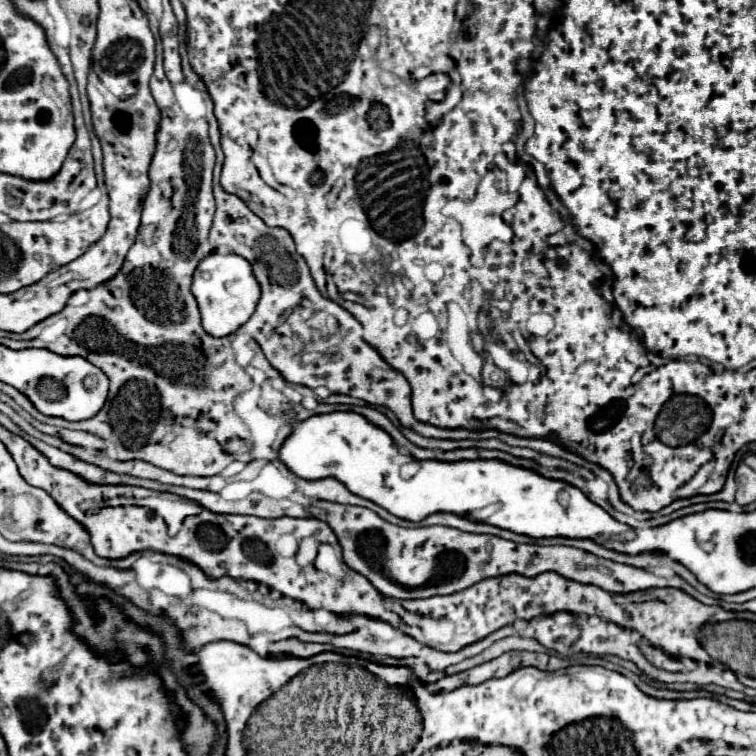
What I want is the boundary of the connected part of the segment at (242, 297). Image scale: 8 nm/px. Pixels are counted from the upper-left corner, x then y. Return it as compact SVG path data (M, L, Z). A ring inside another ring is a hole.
M207 255L195 269L191 291L199 303L203 329L213 337L225 337L235 333L253 315L257 301L261 297L259 283L253 275L251 263L241 255Z

